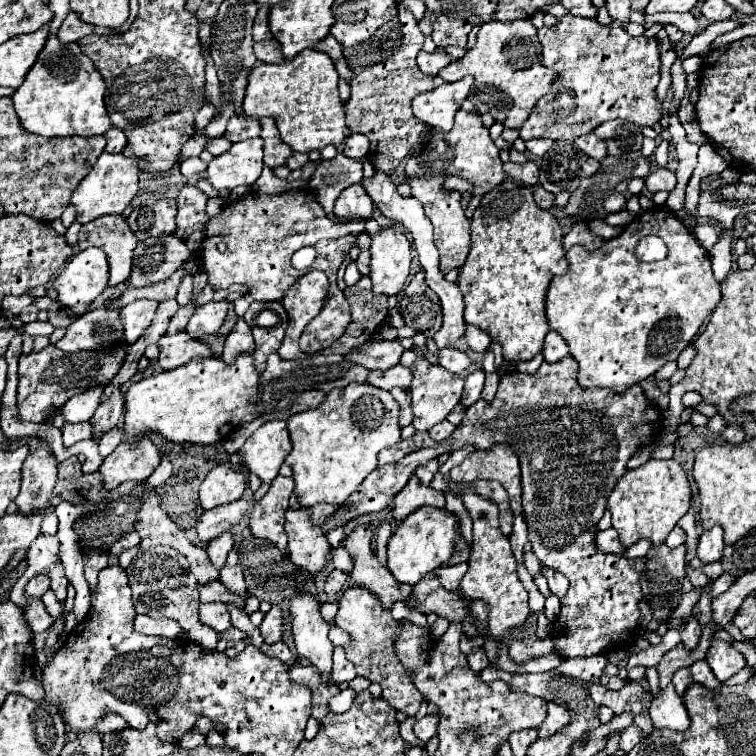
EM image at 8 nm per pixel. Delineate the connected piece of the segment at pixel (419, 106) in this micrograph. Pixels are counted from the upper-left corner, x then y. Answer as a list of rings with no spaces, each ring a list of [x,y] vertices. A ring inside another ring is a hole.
[[[464,77],[454,83],[440,83],[436,89],[420,93],[412,101],[414,117],[418,117],[426,125],[450,131],[454,125],[456,111],[470,93],[472,81],[472,77]]]

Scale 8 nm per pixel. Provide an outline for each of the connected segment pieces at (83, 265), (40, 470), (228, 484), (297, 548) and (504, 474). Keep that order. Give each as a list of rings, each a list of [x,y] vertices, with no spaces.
[[[90,247],[74,255],[54,281],[58,301],[74,315],[84,315],[106,287],[108,261],[104,251],[98,247]]]
[[[40,439],[40,449],[30,453],[22,467],[22,487],[14,499],[20,513],[28,515],[40,507],[50,505],[50,495],[56,483],[56,467],[58,461],[50,443]]]
[[[218,465],[200,485],[200,505],[202,509],[214,509],[218,505],[238,501],[246,487],[248,483],[244,471],[232,469],[228,465]]]
[[[314,505],[286,511],[286,535],[292,563],[320,573],[326,567],[330,545],[322,535],[324,521],[336,511],[336,505]]]
[[[500,443],[500,445],[494,445],[492,449],[488,451],[474,451],[470,457],[466,457],[462,461],[462,465],[454,467],[450,471],[450,477],[452,481],[456,483],[470,483],[470,481],[476,481],[476,479],[494,479],[494,481],[500,481],[502,487],[508,491],[510,495],[510,507],[514,513],[522,515],[522,485],[520,485],[520,463],[518,463],[518,457],[516,453],[512,451],[512,447],[508,443]]]

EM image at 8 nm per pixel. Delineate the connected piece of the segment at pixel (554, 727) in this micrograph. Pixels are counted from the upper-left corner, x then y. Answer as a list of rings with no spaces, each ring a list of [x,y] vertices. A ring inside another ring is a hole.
[[[548,703],[548,717],[546,717],[546,721],[542,723],[542,727],[538,729],[540,739],[552,737],[556,731],[564,729],[568,723],[570,723],[570,713],[568,713],[562,705]]]

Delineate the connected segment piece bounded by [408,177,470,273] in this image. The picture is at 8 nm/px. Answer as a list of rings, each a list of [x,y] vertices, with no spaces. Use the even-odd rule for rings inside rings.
[[[412,177],[408,179],[408,185],[412,189],[412,197],[416,197],[424,205],[424,211],[434,225],[434,241],[440,251],[440,271],[448,273],[450,269],[462,267],[466,261],[466,255],[470,251],[470,221],[466,219],[460,205],[462,195],[458,191],[446,191],[444,181],[446,177]]]

